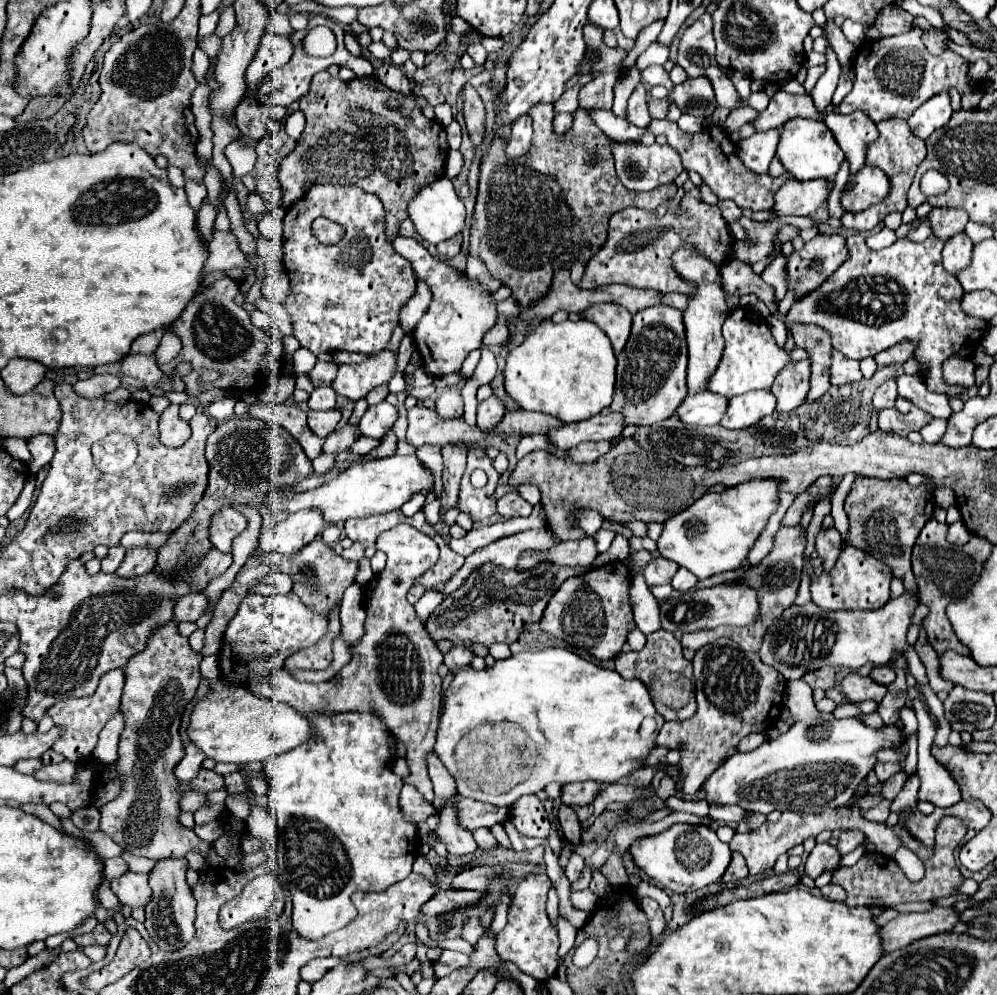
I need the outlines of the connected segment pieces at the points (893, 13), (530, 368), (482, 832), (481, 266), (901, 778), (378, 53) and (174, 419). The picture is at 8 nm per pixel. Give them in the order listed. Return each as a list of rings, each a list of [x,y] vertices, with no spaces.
[[[885,5],[875,19],[875,27],[879,29],[881,37],[893,37],[911,31],[915,27],[915,17],[903,11],[899,5]]]
[[[543,321],[539,323],[521,345],[513,347],[505,363],[505,391],[525,411],[539,411],[557,417],[563,423],[583,421],[597,415],[601,409],[611,405],[615,391],[615,353],[607,335],[591,321]]]
[[[487,827],[475,829],[475,831],[473,831],[473,839],[475,839],[477,845],[479,845],[481,849],[485,849],[485,851],[493,851],[493,849],[499,845],[497,839],[491,835],[491,831],[489,831]]]
[[[467,257],[467,277],[471,277],[471,281],[479,281],[481,285],[487,285],[491,291],[497,291],[501,285],[503,285],[503,281],[501,279],[495,279],[489,271],[487,271],[487,267],[485,267],[485,263],[479,259],[479,257]]]
[[[901,771],[891,776],[885,783],[879,793],[879,796],[892,801],[898,795],[899,791],[903,788],[905,781],[907,781],[908,775]]]
[[[379,41],[379,43],[369,43],[369,45],[367,45],[367,51],[369,51],[369,55],[371,55],[373,59],[385,59],[385,57],[391,55],[391,49],[387,49],[381,41]]]
[[[169,405],[159,417],[159,439],[167,447],[181,447],[191,435],[189,423],[179,419],[179,405]]]

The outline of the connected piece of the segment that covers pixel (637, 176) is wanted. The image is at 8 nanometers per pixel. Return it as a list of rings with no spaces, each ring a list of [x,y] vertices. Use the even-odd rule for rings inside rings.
[[[613,141],[611,145],[613,159],[615,159],[615,171],[619,181],[629,189],[629,191],[653,191],[659,185],[673,183],[673,179],[683,171],[681,157],[671,149],[669,145],[643,145],[641,141]]]

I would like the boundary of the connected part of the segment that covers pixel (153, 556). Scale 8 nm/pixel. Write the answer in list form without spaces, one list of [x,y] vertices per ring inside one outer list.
[[[131,547],[127,549],[127,555],[115,573],[119,573],[119,577],[139,577],[143,573],[149,573],[155,565],[157,565],[157,549]]]

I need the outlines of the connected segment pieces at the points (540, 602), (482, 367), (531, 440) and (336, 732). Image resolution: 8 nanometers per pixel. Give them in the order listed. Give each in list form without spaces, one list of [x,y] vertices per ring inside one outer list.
[[[537,565],[527,573],[515,573],[515,569],[503,573],[503,569],[479,569],[473,573],[463,587],[459,587],[451,597],[445,597],[441,605],[431,613],[425,629],[433,641],[449,639],[453,645],[469,647],[473,641],[489,647],[497,641],[511,645],[517,641],[521,631],[539,621],[547,601],[559,589],[559,585],[575,575],[583,575],[585,567],[559,567],[559,565]]]
[[[483,348],[481,351],[481,358],[473,376],[467,380],[467,383],[461,389],[461,395],[463,395],[463,401],[465,401],[465,415],[463,415],[463,419],[471,427],[475,427],[475,413],[477,413],[475,391],[480,386],[490,383],[497,372],[497,362],[494,354],[487,348]]]
[[[527,435],[527,437],[521,437],[521,441],[517,445],[516,457],[518,460],[521,460],[527,453],[531,453],[535,449],[549,449],[551,453],[553,451],[561,451],[557,447],[551,447],[551,443],[547,441],[545,435]]]
[[[359,711],[331,713],[331,715],[315,713],[315,715],[307,715],[307,719],[311,725],[311,739],[287,753],[265,759],[261,771],[265,773],[265,781],[267,781],[267,807],[275,809],[275,813],[277,813],[277,827],[279,827],[277,859],[279,859],[281,879],[287,883],[291,899],[293,899],[293,927],[299,937],[319,939],[331,931],[337,931],[339,927],[343,927],[343,923],[353,919],[353,915],[349,915],[351,913],[351,907],[349,907],[351,893],[355,893],[355,891],[383,891],[389,885],[403,881],[403,877],[407,877],[411,873],[411,865],[419,853],[419,837],[417,837],[415,825],[405,821],[403,811],[397,805],[399,803],[399,789],[403,787],[403,781],[401,781],[401,777],[397,777],[389,769],[389,765],[393,765],[393,757],[391,757],[391,753],[387,753],[387,739],[391,737],[391,733],[387,731],[387,725],[383,721],[379,721],[375,715],[359,713]]]

